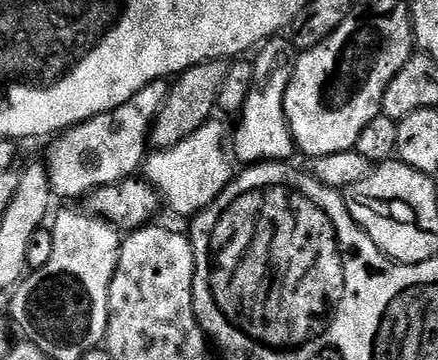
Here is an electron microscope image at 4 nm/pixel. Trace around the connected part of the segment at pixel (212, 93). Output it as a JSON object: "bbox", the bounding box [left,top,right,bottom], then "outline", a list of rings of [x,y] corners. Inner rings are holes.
{"bbox":[149,60,229,150],"outline":[[[228,60],[204,61],[180,74],[170,84],[167,99],[149,131],[149,145],[154,150],[170,149],[183,143],[183,139],[195,135],[199,127],[203,127],[211,120],[217,109],[219,90],[223,87],[223,79],[227,79],[229,66]]]}

